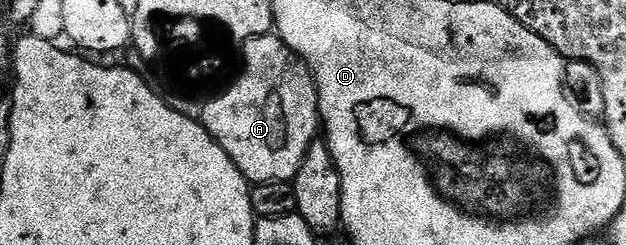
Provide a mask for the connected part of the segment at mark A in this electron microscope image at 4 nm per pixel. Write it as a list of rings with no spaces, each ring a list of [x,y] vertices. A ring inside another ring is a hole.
[[[275,33],[244,43],[242,73],[224,93],[209,97],[203,106],[204,127],[252,184],[291,182],[322,126],[310,68]]]

